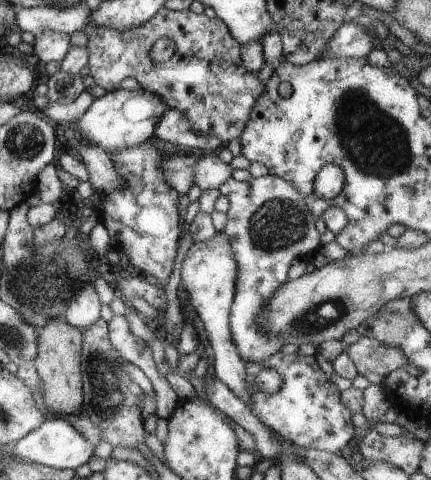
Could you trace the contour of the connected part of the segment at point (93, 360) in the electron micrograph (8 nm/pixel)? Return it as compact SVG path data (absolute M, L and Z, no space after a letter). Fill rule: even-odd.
M100 318L92 327L83 332L84 347L82 347L82 375L84 412L98 429L101 441L110 443L110 447L126 447L136 449L145 441L144 417L138 409L145 391L130 379L130 375L120 367L123 357L114 349L108 339L108 324Z

